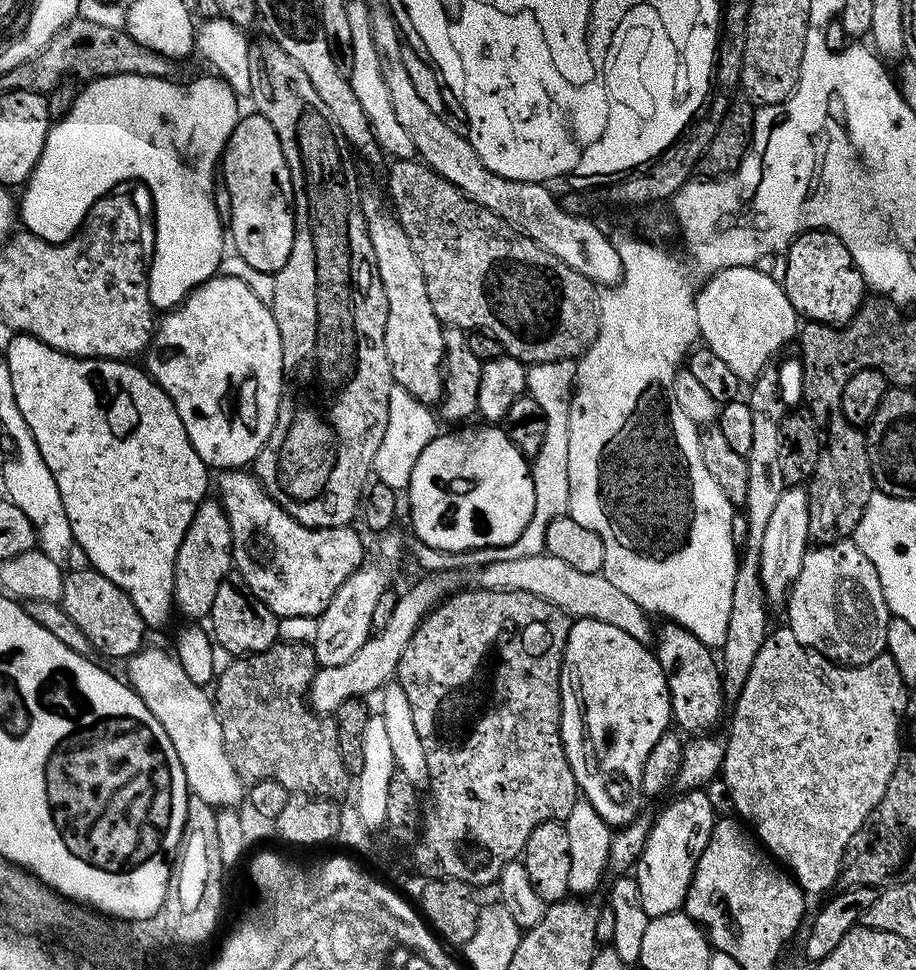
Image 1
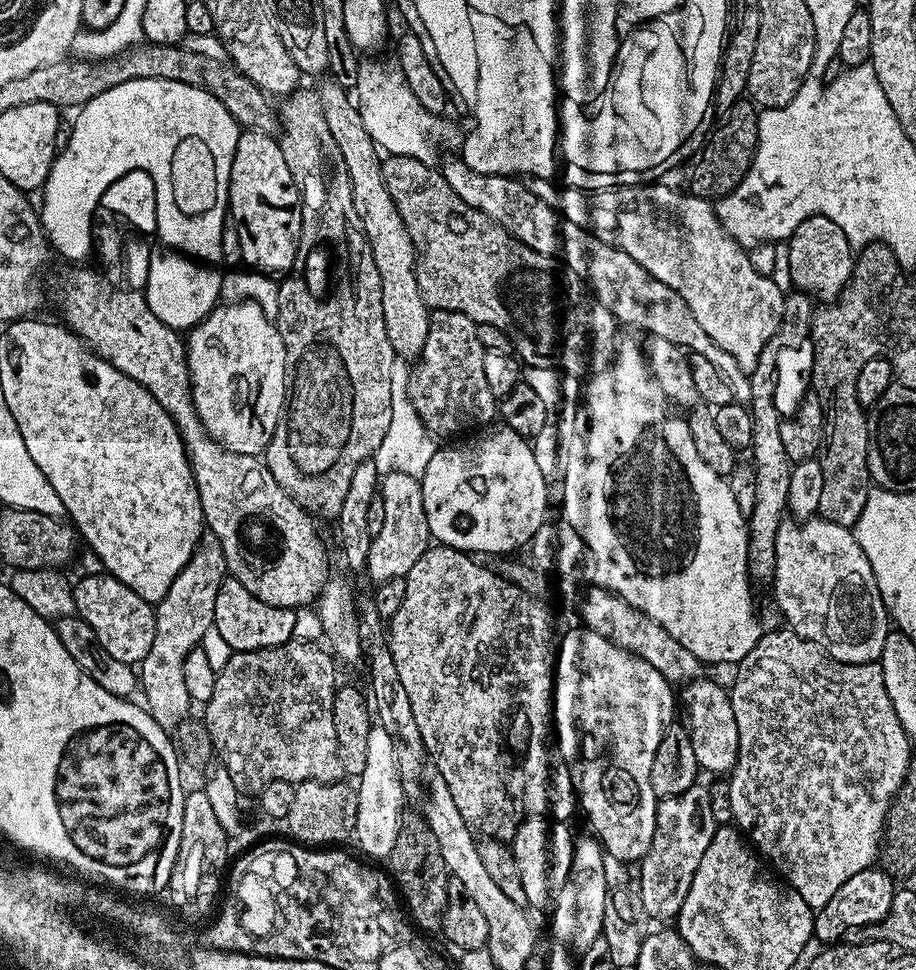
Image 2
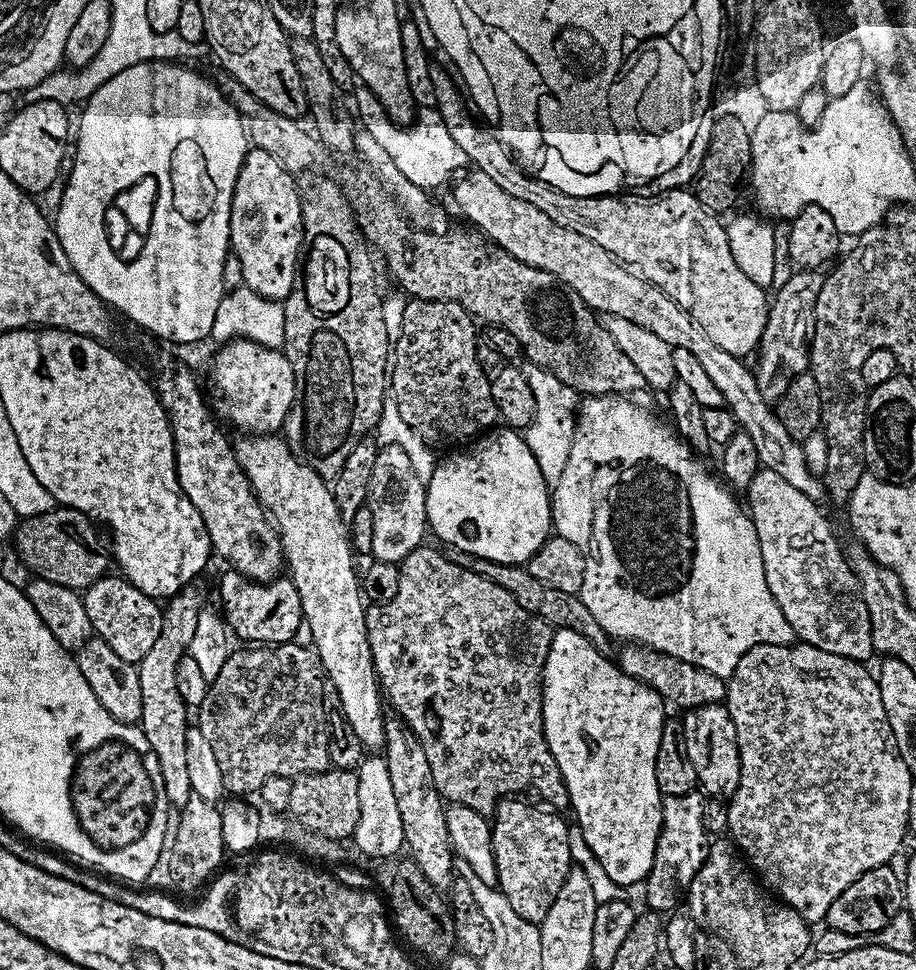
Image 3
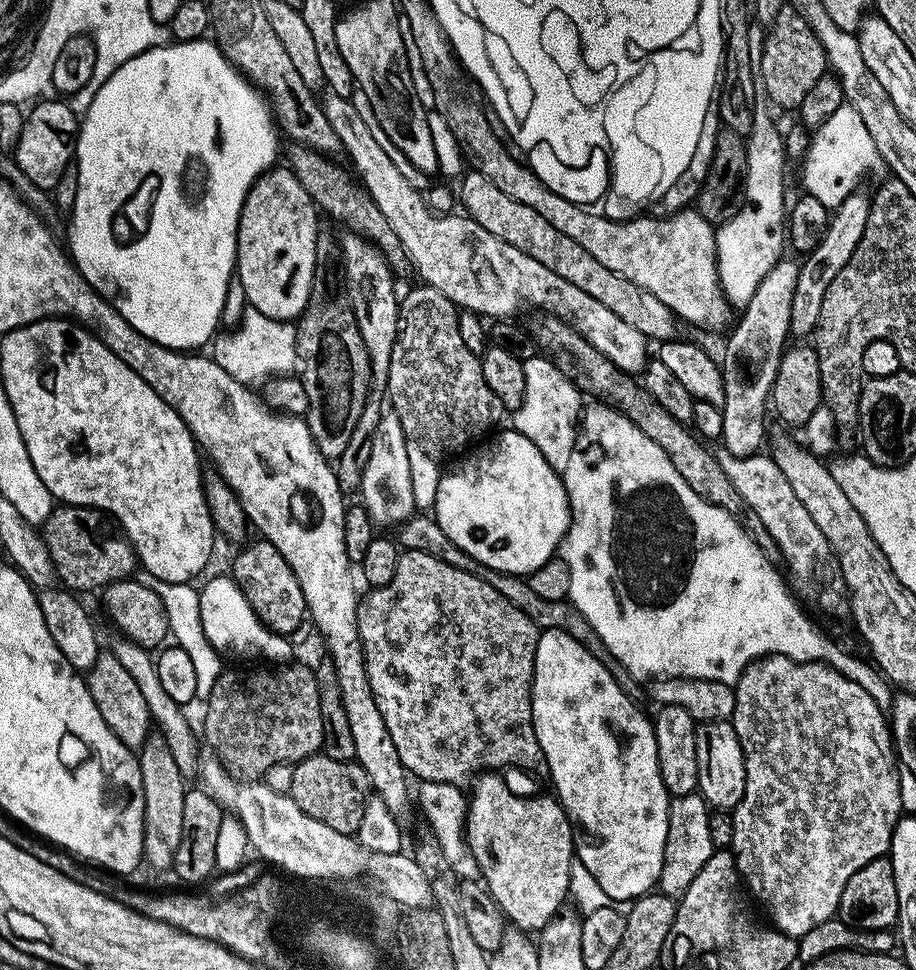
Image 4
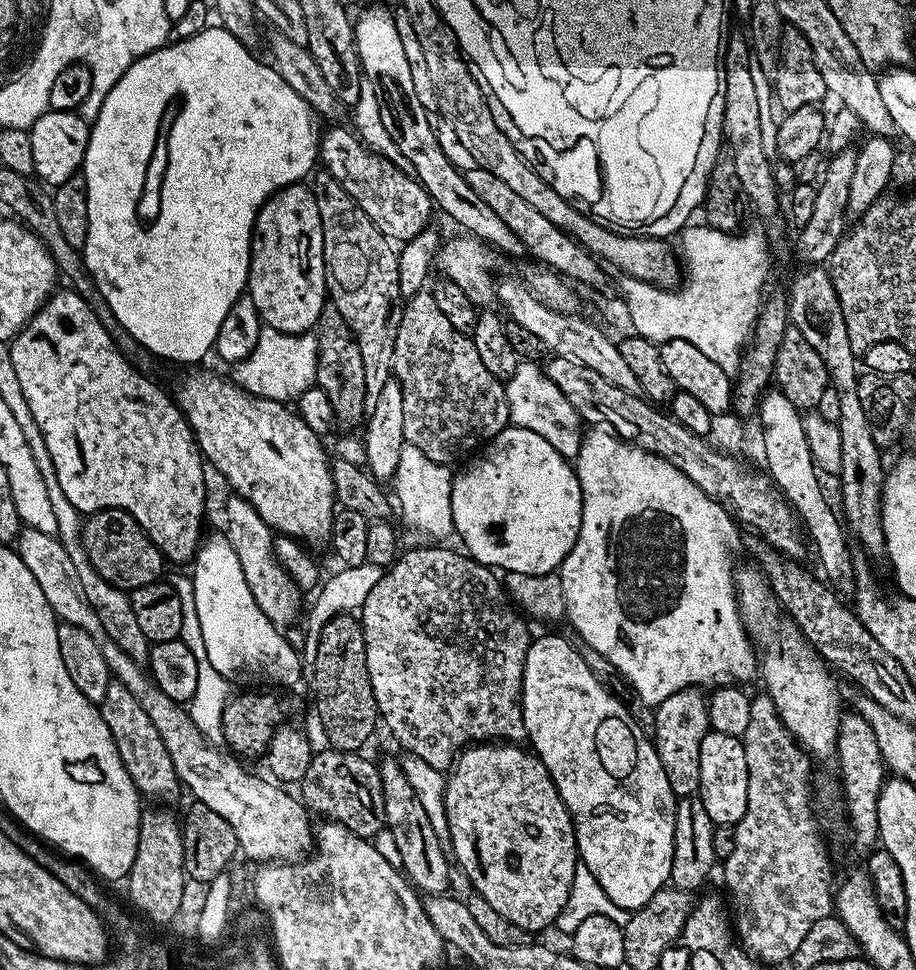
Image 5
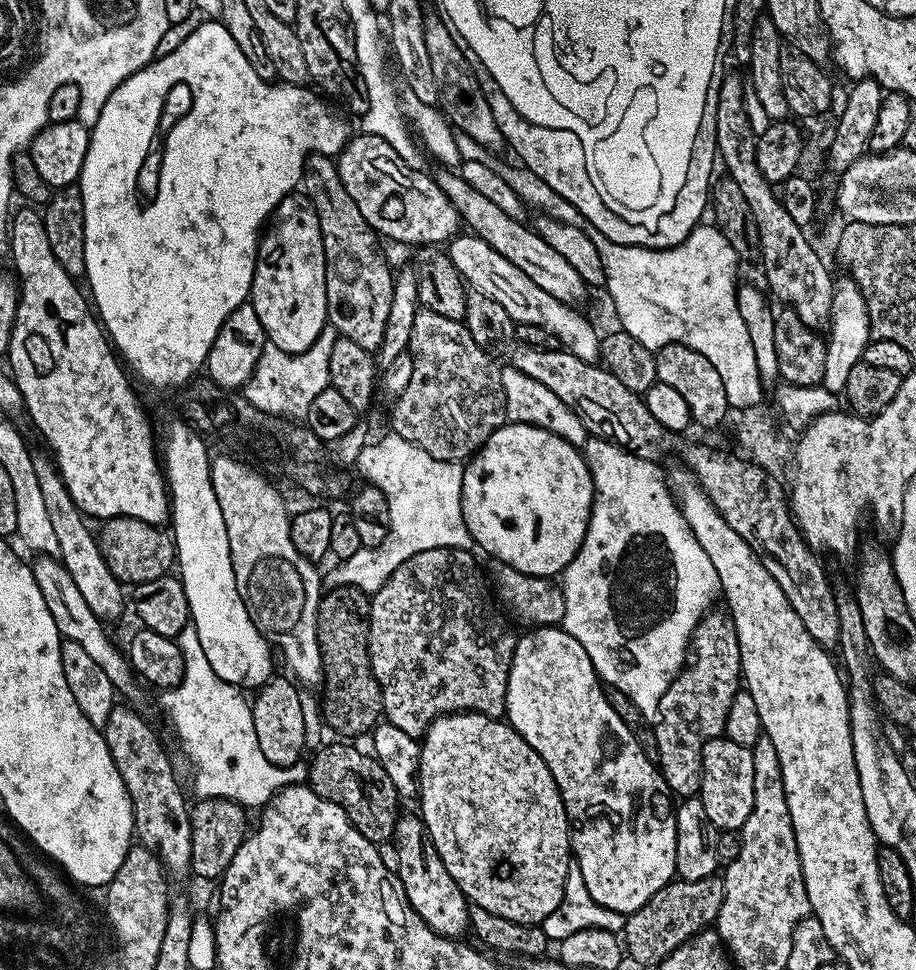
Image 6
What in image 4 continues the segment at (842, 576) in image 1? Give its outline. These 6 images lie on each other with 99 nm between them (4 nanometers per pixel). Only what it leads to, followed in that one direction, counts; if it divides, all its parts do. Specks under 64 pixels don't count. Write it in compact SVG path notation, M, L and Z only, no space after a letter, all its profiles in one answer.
M721 447L715 453L715 457L722 470L726 470L726 478L730 478L734 490L742 494L750 510L754 510L754 514L762 518L762 526L766 526L770 538L774 538L780 551L780 560L788 567L786 576L795 595L800 598L805 596L810 603L817 604L828 616L847 617L850 612L848 591L842 578L840 564L830 550L830 542L826 542L826 534L822 534L822 530L814 526L814 518L806 514L806 506L802 506L802 502L798 502L798 494L790 490L786 474L778 470L778 466L768 454L738 458L730 454L730 450Z

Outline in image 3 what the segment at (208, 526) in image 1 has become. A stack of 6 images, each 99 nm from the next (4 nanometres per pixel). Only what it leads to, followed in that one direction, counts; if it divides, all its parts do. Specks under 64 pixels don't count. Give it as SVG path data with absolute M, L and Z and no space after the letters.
M192 586L185 588L163 605L162 634L158 634L158 642L154 642L150 654L146 654L146 658L142 658L142 662L138 665L142 682L142 714L138 726L146 734L146 742L150 742L158 758L158 770L164 779L164 797L176 810L192 797L190 774L186 770L189 709L184 703L182 694L178 694L176 689L176 671L181 660L185 659L186 653L191 649L193 640L197 639L199 632L196 631L201 631L202 628L200 622L202 605L200 596L194 589Z

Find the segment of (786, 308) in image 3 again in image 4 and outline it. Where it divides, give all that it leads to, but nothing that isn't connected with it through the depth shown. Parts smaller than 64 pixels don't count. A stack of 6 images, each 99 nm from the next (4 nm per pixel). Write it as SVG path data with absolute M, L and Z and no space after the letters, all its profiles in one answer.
M863 191L851 192L849 196L837 207L830 216L828 229L818 242L813 252L807 253L800 264L798 274L798 286L794 286L794 304L790 314L791 335L796 338L808 338L816 331L818 314L824 308L826 290L830 290L830 282L850 262L858 242L862 242L862 234L868 225L868 209L870 207L869 197L863 196Z

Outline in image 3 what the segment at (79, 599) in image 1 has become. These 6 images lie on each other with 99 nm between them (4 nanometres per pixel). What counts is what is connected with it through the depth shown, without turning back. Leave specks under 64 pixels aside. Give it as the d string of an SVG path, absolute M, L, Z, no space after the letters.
M106 574L89 588L83 589L82 599L86 606L88 626L95 635L103 638L114 654L118 654L118 658L126 658L126 662L138 666L142 658L150 654L154 642L158 642L164 614L161 605L153 597L142 594L142 590L119 575L112 575Z

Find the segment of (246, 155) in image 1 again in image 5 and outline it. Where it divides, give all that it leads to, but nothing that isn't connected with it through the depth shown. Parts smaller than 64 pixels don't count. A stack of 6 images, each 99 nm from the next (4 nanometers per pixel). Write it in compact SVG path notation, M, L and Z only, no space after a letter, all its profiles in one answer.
M303 183L280 188L264 201L252 228L252 253L248 267L246 295L254 302L261 321L279 332L301 333L315 329L320 311L326 307L326 289L323 258L322 221L318 202L311 187Z

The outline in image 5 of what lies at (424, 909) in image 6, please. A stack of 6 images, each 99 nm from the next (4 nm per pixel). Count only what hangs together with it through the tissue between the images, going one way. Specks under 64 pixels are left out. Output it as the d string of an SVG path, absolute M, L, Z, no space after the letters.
M400 760L379 761L382 778L382 802L384 803L384 822L386 830L394 834L394 842L398 846L398 854L402 854L399 867L413 889L424 894L444 894L448 888L448 860L445 849L440 847L438 836L434 834L434 826L430 826L430 818L426 818L426 809L418 802L418 794L414 794L414 786L406 778Z

